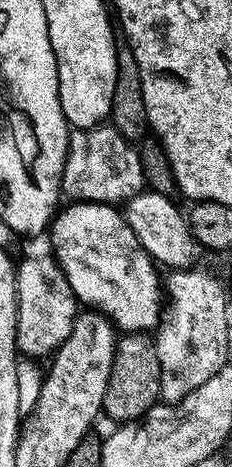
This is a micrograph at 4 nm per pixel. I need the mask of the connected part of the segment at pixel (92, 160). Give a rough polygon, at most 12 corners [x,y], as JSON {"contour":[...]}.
{"contour":[[110,123],[69,139],[62,192],[122,206],[145,189],[138,148]]}

